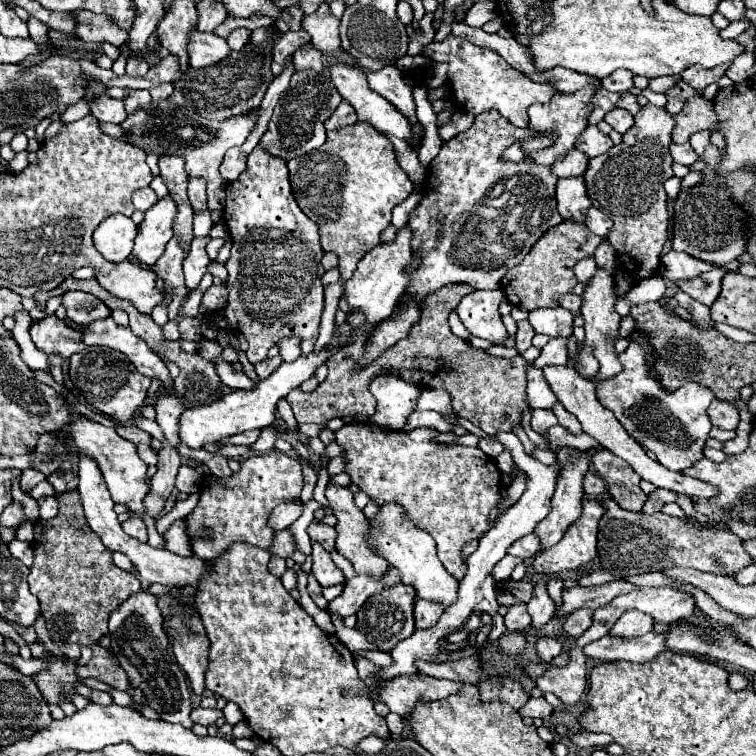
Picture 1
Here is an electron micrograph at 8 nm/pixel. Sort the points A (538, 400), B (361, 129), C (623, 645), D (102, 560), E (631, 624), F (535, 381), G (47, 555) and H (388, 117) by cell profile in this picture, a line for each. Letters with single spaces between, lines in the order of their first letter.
A F
B
C
D G
E
H

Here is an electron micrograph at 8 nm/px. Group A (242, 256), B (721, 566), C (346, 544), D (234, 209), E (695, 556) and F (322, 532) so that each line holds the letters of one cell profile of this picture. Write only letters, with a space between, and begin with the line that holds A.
A D
B E
C
F

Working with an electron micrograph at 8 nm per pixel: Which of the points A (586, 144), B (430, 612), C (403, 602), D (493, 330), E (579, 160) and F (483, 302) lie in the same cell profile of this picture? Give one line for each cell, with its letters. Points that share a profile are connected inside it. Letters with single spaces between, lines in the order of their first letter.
A
B
C
D F
E

